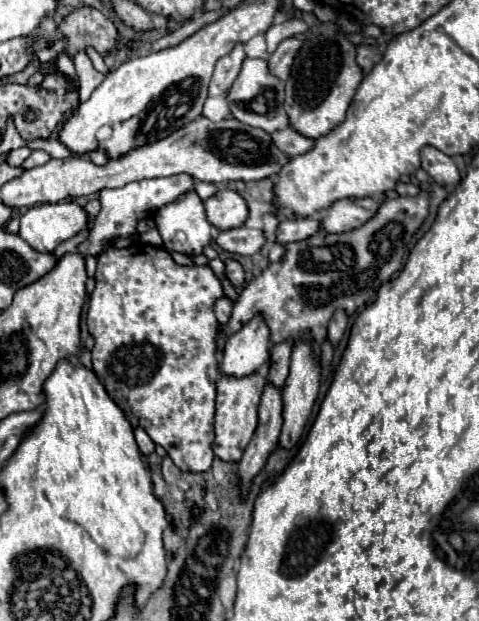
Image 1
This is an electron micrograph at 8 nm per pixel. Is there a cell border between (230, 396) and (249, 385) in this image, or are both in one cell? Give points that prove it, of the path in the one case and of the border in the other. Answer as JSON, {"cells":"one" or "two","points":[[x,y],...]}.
{"cells":"one","points":[[232,391]]}

